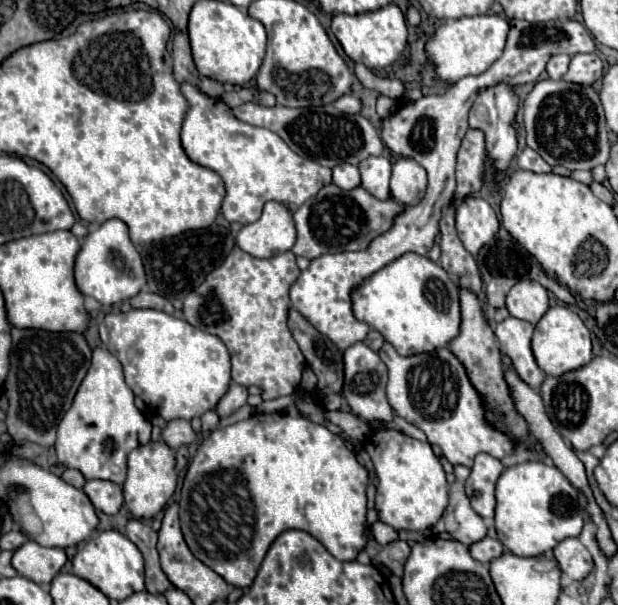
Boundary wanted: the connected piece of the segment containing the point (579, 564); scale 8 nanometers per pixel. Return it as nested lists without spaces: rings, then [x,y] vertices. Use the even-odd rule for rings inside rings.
[[[570,537],[560,541],[554,549],[554,557],[558,559],[562,573],[566,573],[570,579],[576,579],[576,581],[582,581],[594,569],[592,555],[580,543],[580,539]]]

